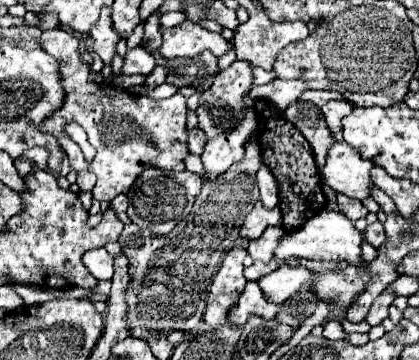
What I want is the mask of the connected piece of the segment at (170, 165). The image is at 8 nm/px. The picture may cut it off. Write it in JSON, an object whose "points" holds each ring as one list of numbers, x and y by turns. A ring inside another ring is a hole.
{"points":[[58,28,54,30,46,30,40,38,42,46,46,52,50,52,54,58,60,60,60,70,62,70,62,86,66,90,66,100,64,100,64,106,60,110,56,110,50,118,46,118,46,122,42,124,42,132,48,132,52,136,58,138,58,142,62,144,62,148,66,150,68,158,70,158,70,166,74,170,86,170,90,168,92,172,98,174,98,182,94,186,94,196,96,200,112,200,114,196,118,194,126,194,130,190,130,186,134,184,134,180,140,176,140,172,144,172,146,168,160,168,164,172,180,172,184,170,184,156,188,154,188,148,186,148,186,98,182,94,174,94,166,100,150,100,146,96,138,96,138,94,132,94,132,92,126,92,118,86,114,86,112,82,90,82,90,66,80,58,78,54,78,40,72,36,72,34,66,34],[70,122,76,122,80,124,86,134,90,134,90,144,96,148,96,156,92,162,88,162,80,150,80,146,70,138,66,136,66,124]]}

